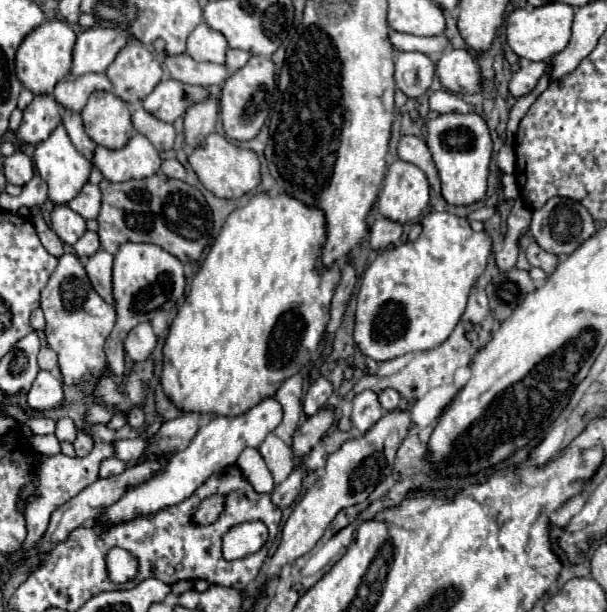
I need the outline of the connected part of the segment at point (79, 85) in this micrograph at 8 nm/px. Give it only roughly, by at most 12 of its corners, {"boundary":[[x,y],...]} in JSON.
{"boundary":[[106,74],[68,76],[54,98],[66,110],[82,112],[94,90],[112,90]]}

